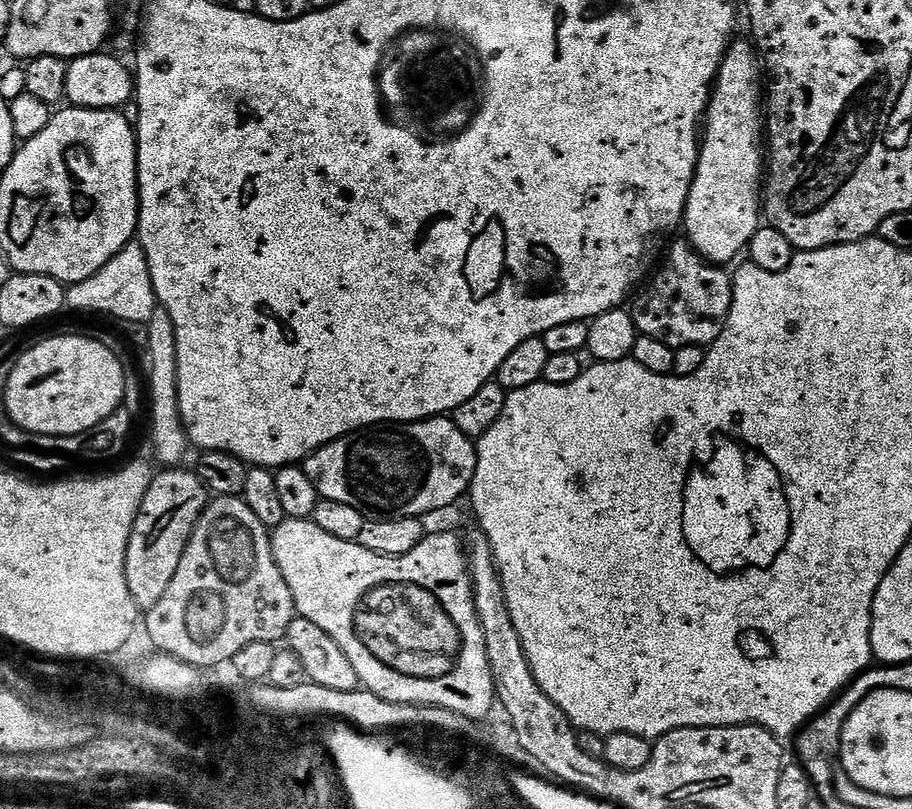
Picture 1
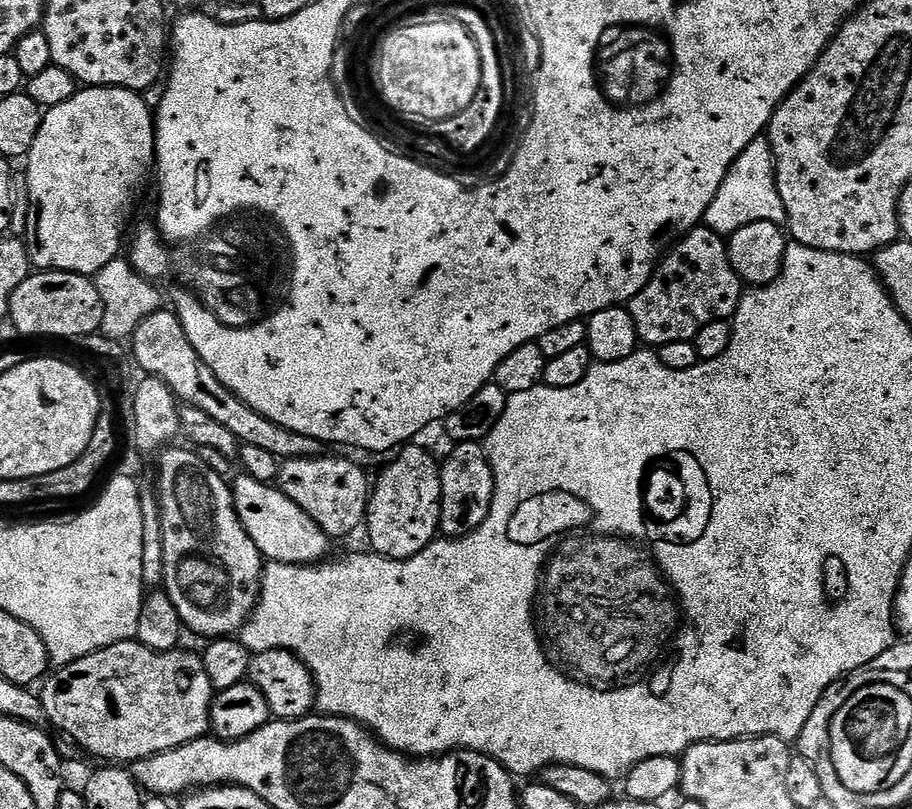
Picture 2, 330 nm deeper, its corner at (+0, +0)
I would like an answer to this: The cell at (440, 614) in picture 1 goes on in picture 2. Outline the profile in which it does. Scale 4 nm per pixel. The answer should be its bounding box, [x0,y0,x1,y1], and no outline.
[230,474,330,564]

